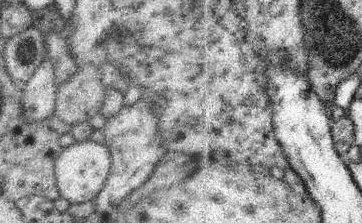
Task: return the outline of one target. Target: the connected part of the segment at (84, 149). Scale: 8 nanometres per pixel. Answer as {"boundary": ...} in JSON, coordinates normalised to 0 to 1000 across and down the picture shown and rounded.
{"boundary":[[[243,623],[232,637],[210,632],[196,655],[177,664],[157,704],[149,744],[155,830],[166,879],[196,915],[229,915],[254,901],[279,861],[304,776],[304,744],[304,664],[290,646]]]}

